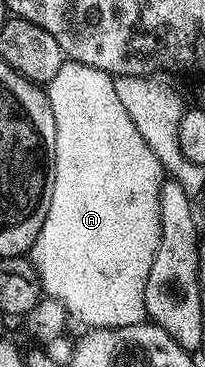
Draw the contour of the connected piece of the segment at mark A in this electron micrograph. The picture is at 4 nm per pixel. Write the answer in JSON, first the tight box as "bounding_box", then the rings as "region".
{"bounding_box":[28,60,164,328],"region":[[[66,60],[56,70],[56,78],[45,85],[44,91],[52,106],[52,118],[56,118],[56,174],[52,186],[52,206],[48,206],[48,218],[44,218],[44,226],[40,226],[40,234],[36,234],[34,245],[30,247],[28,259],[34,265],[36,274],[42,283],[43,293],[49,299],[60,302],[71,317],[91,328],[119,328],[143,323],[147,319],[144,306],[144,286],[148,286],[148,270],[152,270],[152,258],[156,258],[156,250],[160,246],[161,230],[161,192],[164,173],[156,154],[148,150],[148,142],[140,138],[140,130],[132,118],[128,118],[128,110],[120,103],[114,85],[115,77],[104,70],[96,70],[96,66],[84,66],[75,60]]]}

